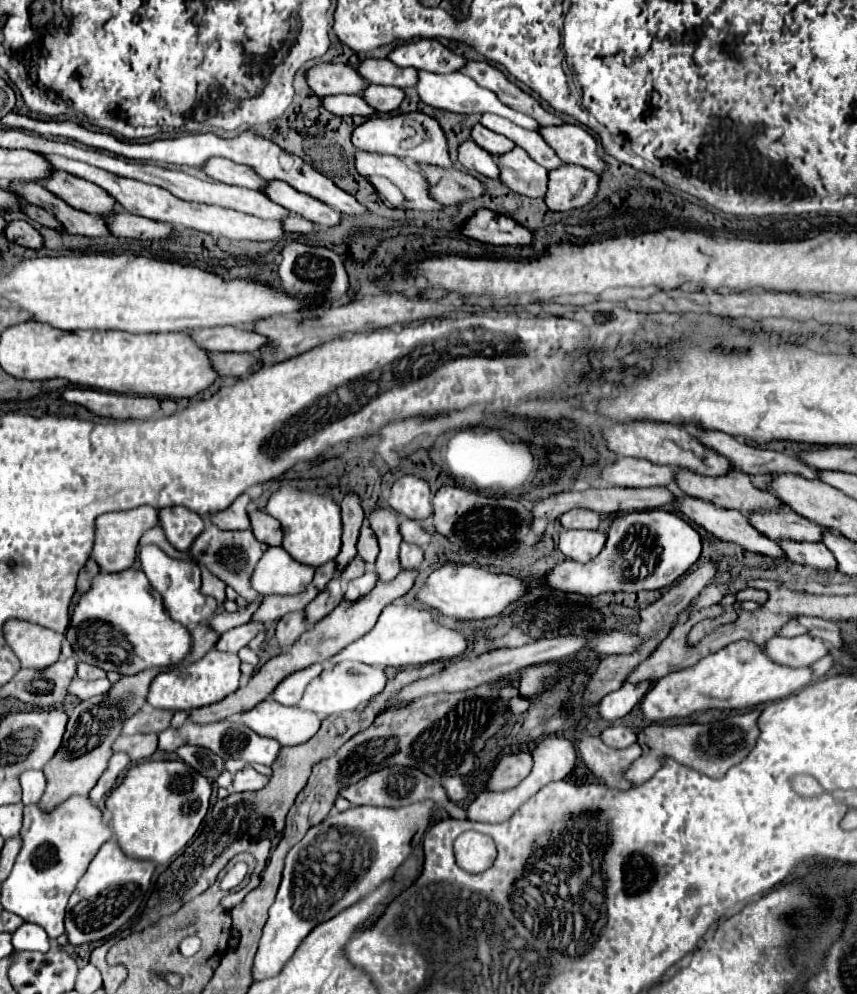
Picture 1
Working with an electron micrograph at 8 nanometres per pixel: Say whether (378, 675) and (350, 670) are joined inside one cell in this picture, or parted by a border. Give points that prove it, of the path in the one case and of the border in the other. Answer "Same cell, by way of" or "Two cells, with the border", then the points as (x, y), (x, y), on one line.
Same cell, by way of (371, 672)

